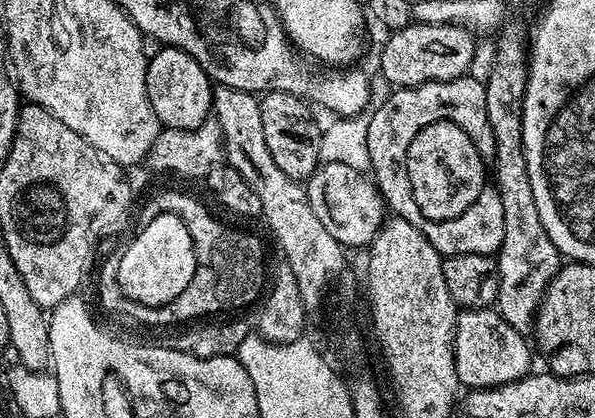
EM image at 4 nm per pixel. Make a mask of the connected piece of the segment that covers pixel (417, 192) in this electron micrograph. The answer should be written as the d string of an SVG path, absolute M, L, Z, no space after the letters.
M433 121L415 130L406 148L405 156L401 158L404 179L410 188L410 194L427 221L440 222L443 219L453 219L473 202L478 192L484 189L485 182L481 180L480 155L474 142L469 140L465 132L452 121Z

